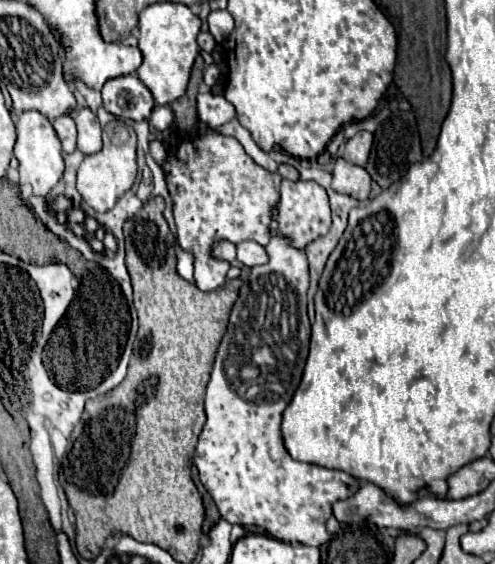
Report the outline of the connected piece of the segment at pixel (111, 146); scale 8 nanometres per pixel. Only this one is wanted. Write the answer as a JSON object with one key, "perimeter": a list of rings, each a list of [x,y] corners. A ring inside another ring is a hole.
{"perimeter":[[[112,120],[104,126],[104,148],[92,156],[86,156],[78,170],[76,188],[84,202],[96,212],[108,212],[116,200],[126,194],[136,180],[136,134],[126,122]]]}

